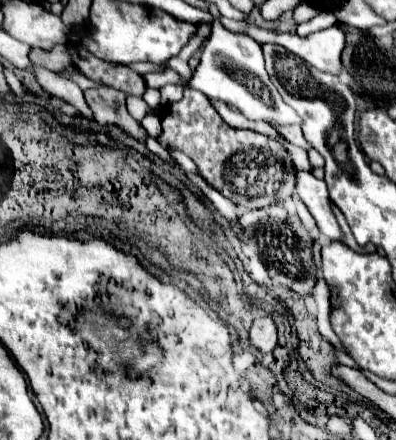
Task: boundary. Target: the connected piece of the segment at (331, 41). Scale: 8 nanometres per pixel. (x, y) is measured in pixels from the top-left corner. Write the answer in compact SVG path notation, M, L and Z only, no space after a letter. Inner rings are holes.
M220 17L220 21L226 25L226 29L252 35L258 43L278 43L320 71L334 75L340 73L344 37L342 37L342 29L338 29L338 25L312 33L308 37L298 37L298 35L290 35L290 33L266 31L266 29L260 29L254 25L246 25L244 21L230 21L224 17Z

